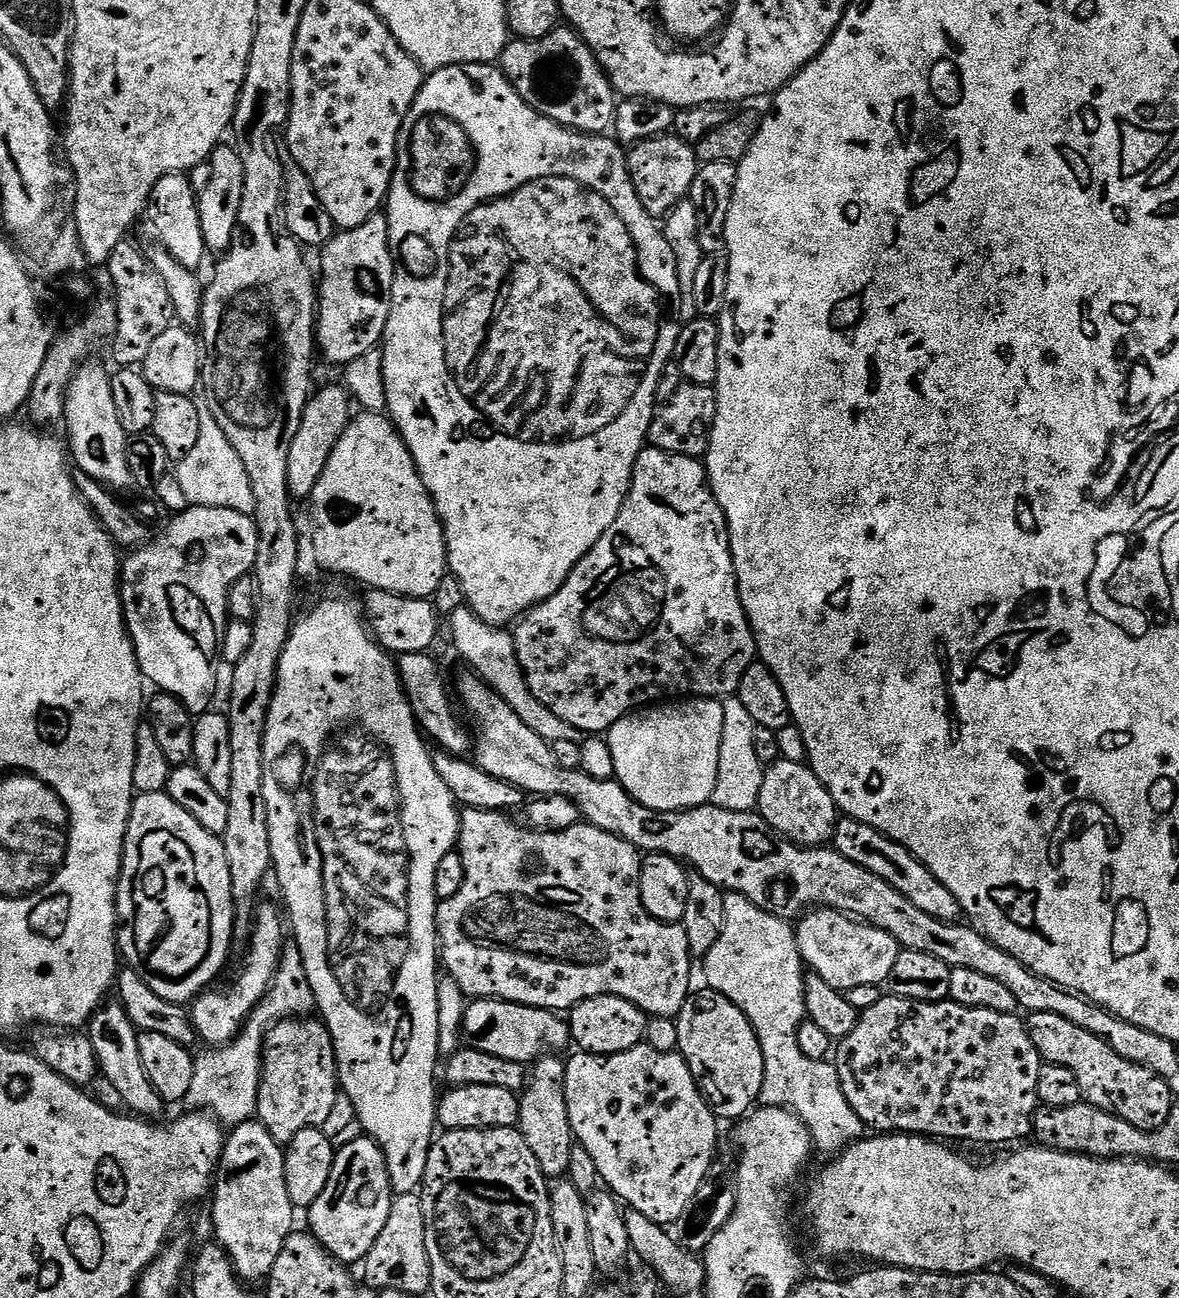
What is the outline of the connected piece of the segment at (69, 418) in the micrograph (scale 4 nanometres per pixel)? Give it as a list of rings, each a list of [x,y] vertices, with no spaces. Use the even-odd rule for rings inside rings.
[[[86,362],[76,371],[75,378],[70,382],[68,392],[64,396],[64,419],[63,427],[68,427],[69,440],[66,440],[70,449],[71,459],[75,467],[80,468],[90,478],[94,478],[109,490],[120,490],[116,488],[133,487],[130,466],[126,462],[126,442],[129,435],[125,432],[122,422],[118,422],[118,410],[114,406],[114,390],[112,389],[112,377],[109,369],[104,369],[100,364]]]

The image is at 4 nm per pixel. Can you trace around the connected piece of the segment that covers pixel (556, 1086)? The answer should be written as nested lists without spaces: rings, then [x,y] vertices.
[[[559,1055],[541,1056],[530,1068],[531,1079],[524,1085],[523,1092],[519,1093],[520,1098],[520,1123],[518,1131],[522,1138],[526,1138],[526,1146],[534,1153],[534,1158],[538,1158],[538,1166],[544,1171],[545,1177],[564,1178],[568,1175],[570,1166],[570,1150],[574,1143],[572,1127],[570,1126],[570,1114],[568,1113],[568,1103],[564,1093],[564,1070],[565,1061]]]

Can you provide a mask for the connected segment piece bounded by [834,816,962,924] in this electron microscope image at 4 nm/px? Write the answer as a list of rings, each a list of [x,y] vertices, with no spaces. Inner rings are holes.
[[[853,816],[837,819],[834,847],[846,858],[850,858],[850,862],[854,862],[858,866],[878,874],[878,878],[890,882],[890,886],[894,886],[894,890],[906,894],[906,898],[910,898],[910,902],[914,902],[914,906],[918,906],[918,910],[930,914],[932,918],[938,918],[942,922],[951,924],[957,923],[961,919],[962,913],[958,898],[954,898],[954,894],[950,894],[950,890],[946,890],[946,886],[942,886],[942,882],[938,882],[938,878],[934,878],[934,874],[930,874],[928,867],[913,852],[906,850],[886,834],[874,830],[874,826],[870,826],[866,822],[858,822]]]

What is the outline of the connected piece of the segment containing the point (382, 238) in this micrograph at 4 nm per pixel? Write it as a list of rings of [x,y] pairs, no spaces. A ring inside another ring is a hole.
[[[377,214],[362,222],[362,226],[337,231],[336,235],[324,245],[319,256],[318,319],[314,340],[319,351],[320,348],[324,351],[324,356],[330,363],[343,366],[354,362],[354,358],[362,358],[366,350],[377,347],[384,339],[394,282],[392,251],[388,245],[387,215]]]

